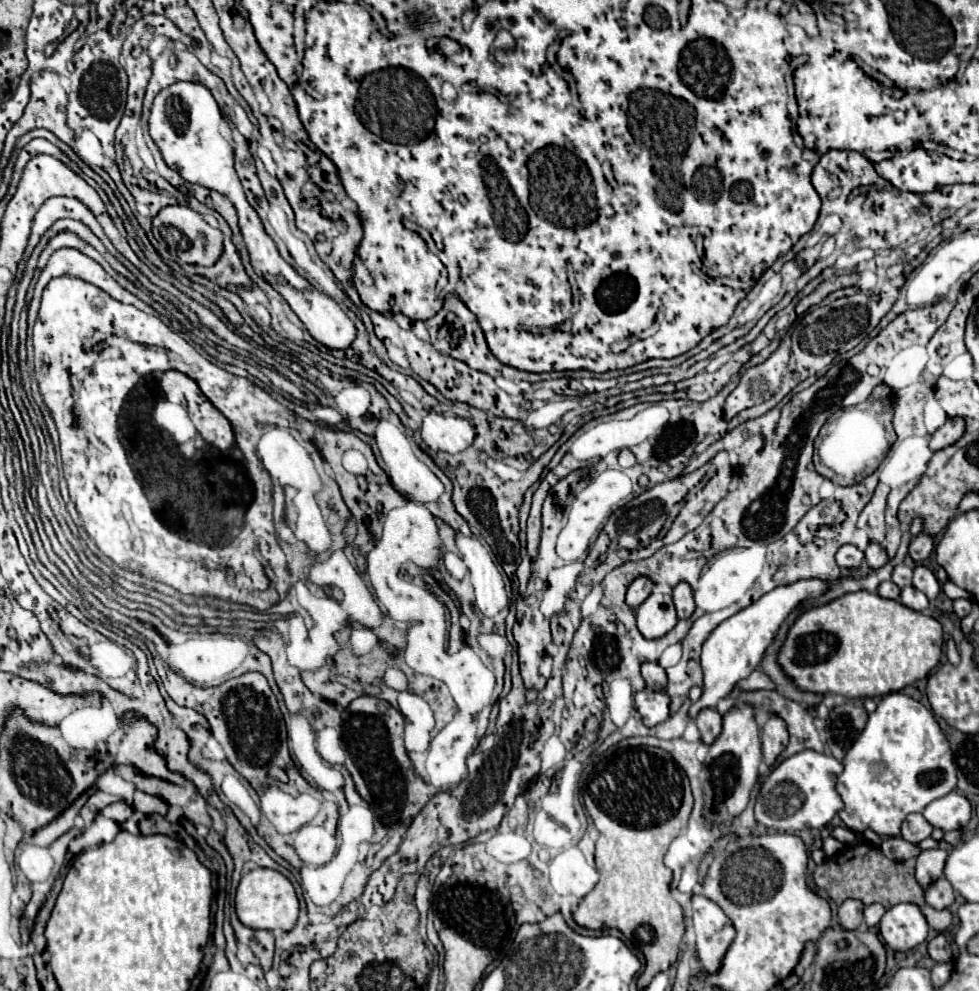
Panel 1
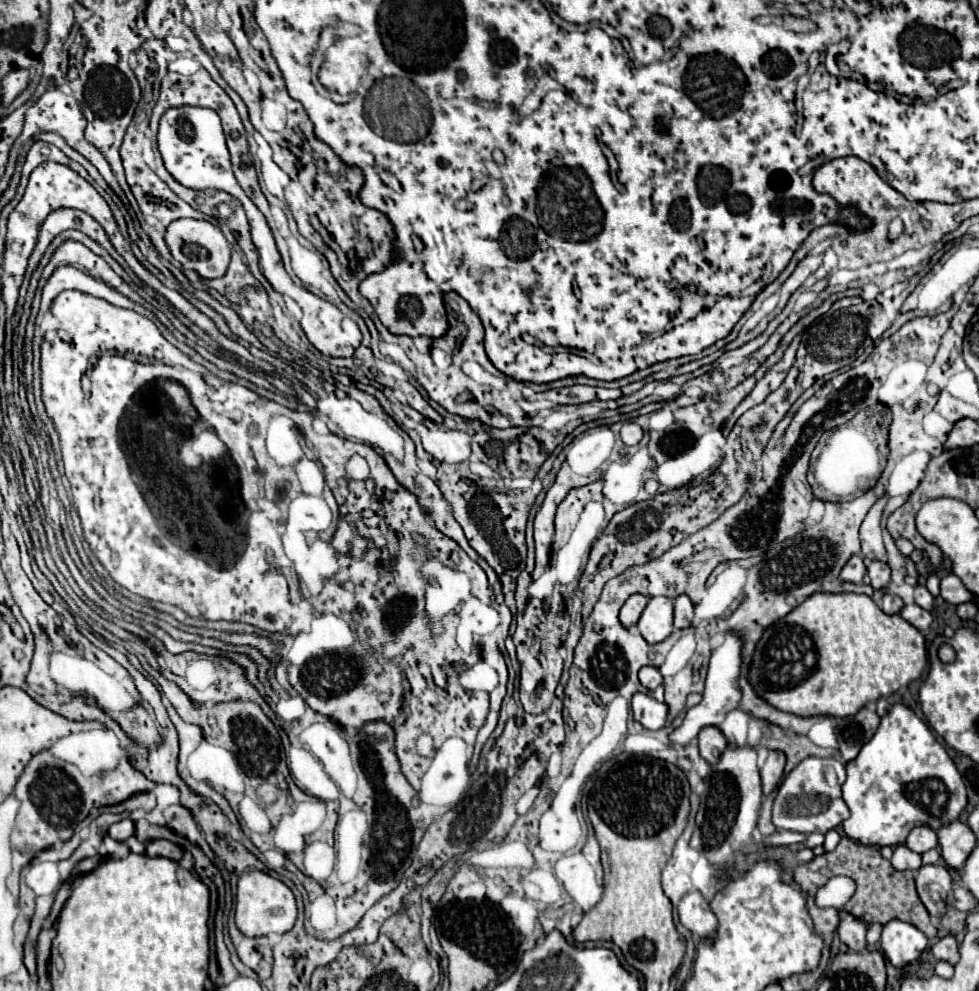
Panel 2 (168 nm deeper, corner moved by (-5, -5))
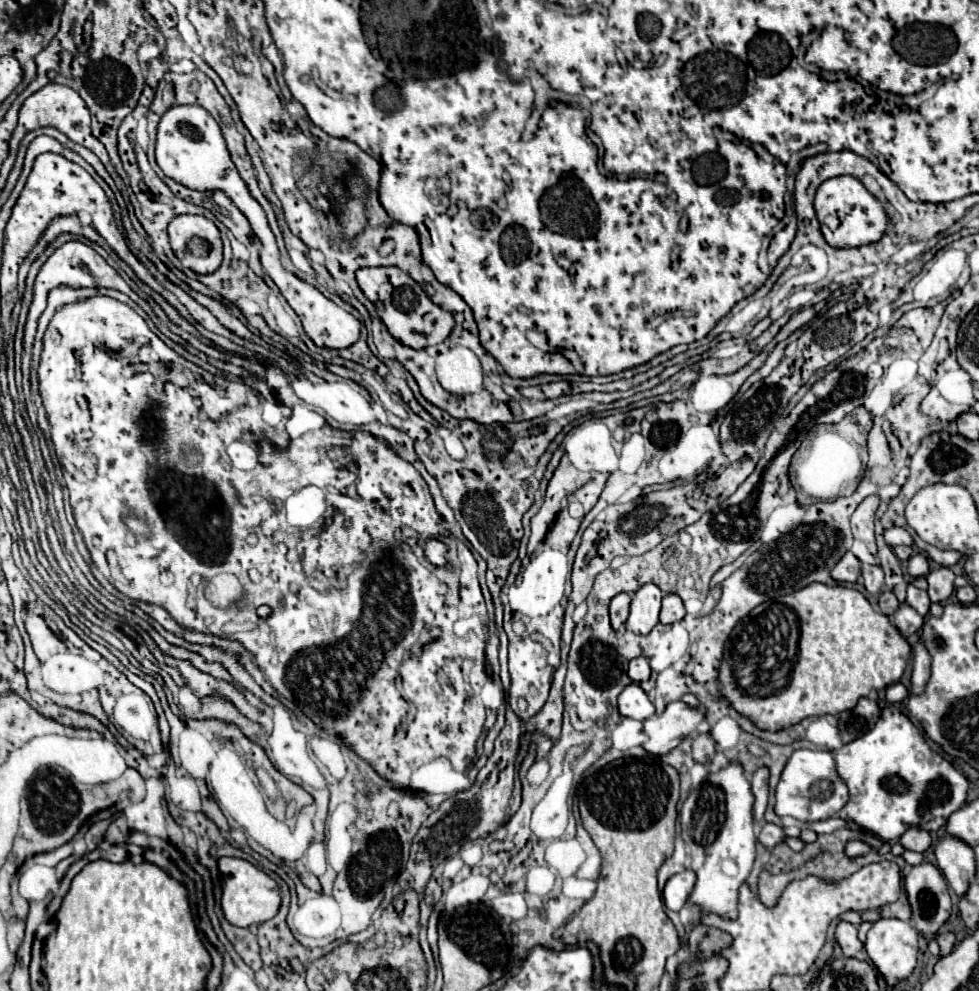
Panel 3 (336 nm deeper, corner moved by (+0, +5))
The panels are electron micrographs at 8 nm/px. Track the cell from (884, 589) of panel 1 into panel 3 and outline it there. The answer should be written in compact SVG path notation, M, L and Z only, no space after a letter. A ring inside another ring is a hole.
M884 590L880 596L878 596L878 606L880 606L880 610L884 612L884 614L894 614L894 610L900 606L900 602L898 602L898 598L894 596L894 592L890 592L890 590Z

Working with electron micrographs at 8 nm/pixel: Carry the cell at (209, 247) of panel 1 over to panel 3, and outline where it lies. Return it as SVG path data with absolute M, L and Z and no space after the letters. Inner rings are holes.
M180 214L168 224L168 236L174 254L186 268L198 274L212 274L222 264L220 230L210 218Z

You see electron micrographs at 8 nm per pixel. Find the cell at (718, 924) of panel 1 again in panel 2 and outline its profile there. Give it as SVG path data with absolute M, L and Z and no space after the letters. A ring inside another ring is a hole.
M697 890L689 892L687 896L683 896L683 900L679 900L677 914L679 922L699 938L711 938L717 930L717 918L709 910L707 900Z

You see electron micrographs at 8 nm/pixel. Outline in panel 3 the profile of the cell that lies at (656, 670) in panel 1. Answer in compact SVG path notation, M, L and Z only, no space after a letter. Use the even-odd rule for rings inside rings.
M634 658L630 662L630 668L628 668L628 676L632 678L632 682L640 684L644 680L650 678L650 664L648 664L648 658Z

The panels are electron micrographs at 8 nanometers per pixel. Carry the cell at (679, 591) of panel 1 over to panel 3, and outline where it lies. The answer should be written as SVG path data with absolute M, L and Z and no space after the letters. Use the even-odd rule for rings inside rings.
M666 594L662 598L662 612L660 612L660 622L662 624L674 624L686 616L684 602L678 594Z

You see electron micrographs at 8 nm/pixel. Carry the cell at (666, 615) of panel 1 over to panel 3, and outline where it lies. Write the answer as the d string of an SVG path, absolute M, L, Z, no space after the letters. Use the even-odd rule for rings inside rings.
M644 584L640 590L636 590L632 604L630 604L630 616L626 620L626 628L636 634L648 634L660 620L660 602L662 602L662 590L656 584Z

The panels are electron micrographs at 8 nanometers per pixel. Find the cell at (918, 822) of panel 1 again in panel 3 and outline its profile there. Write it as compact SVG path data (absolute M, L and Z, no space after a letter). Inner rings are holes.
M908 828L902 838L900 838L900 844L906 848L906 850L914 850L914 852L924 852L930 844L932 844L932 838L930 838L930 832L928 830L922 830L922 828Z

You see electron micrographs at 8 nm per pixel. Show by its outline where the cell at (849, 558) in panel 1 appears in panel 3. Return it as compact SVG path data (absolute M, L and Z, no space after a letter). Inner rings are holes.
M846 552L832 568L832 578L838 582L856 582L860 578L860 560L852 552Z

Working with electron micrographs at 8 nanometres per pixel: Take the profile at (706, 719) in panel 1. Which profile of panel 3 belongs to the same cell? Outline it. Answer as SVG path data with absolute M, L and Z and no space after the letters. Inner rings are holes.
M704 732L704 734L698 734L698 738L694 738L692 742L692 754L694 754L694 760L700 762L700 764L706 764L716 752L716 742L712 738L710 732Z

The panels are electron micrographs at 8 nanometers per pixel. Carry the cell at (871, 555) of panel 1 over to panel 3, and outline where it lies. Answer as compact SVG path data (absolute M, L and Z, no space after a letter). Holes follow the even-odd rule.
M864 564L862 566L862 578L864 586L870 594L880 594L884 590L884 572L876 564Z

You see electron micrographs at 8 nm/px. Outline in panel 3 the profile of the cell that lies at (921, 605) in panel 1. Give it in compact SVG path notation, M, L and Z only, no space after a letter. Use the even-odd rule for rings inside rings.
M902 604L894 614L892 614L892 622L898 626L898 630L902 630L902 634L906 638L912 638L924 624L924 616L920 616L912 606Z

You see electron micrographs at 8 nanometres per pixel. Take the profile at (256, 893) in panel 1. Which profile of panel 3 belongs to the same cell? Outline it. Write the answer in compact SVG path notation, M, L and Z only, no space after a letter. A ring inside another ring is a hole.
M220 858L218 868L222 872L222 910L230 924L248 928L252 924L262 924L278 914L280 908L280 888L274 878L264 874L254 864L240 858Z

